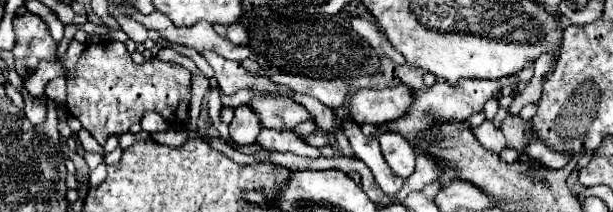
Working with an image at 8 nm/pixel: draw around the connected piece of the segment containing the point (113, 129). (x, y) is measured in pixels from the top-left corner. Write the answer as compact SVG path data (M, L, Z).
M103 40L101 44L89 44L79 56L75 78L67 80L67 104L65 106L69 114L75 116L101 146L105 146L109 136L121 136L129 130L131 124L141 122L145 112L157 112L169 122L171 120L179 122L181 120L179 110L189 110L189 104L191 104L191 72L187 68L173 64L173 62L161 62L157 58L143 62L143 64L135 64L125 44L113 42L113 40Z

